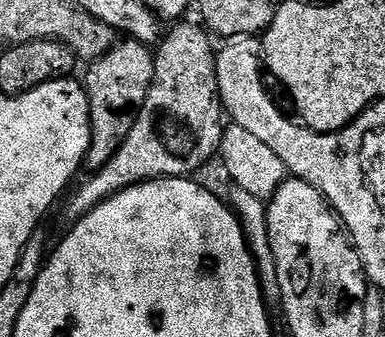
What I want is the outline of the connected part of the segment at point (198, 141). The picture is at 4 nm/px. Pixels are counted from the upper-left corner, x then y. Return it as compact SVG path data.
M187 21L172 25L175 27L172 30L170 27L158 43L149 96L145 96L145 104L125 144L121 144L109 164L94 171L88 182L80 181L74 187L75 195L66 199L68 202L63 214L68 223L81 221L106 198L112 198L139 182L194 175L194 170L201 169L211 157L219 154L225 129L225 111L217 84L217 50L211 47L212 35L202 25L194 26Z

